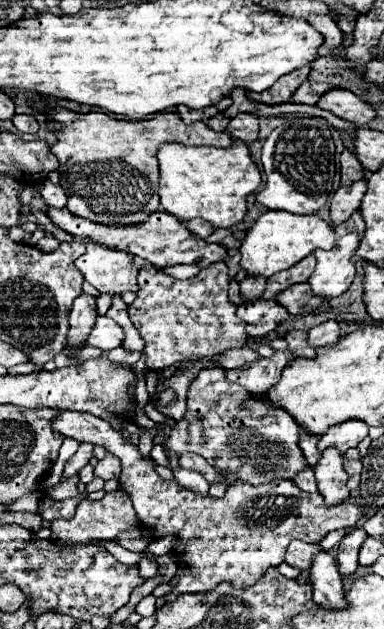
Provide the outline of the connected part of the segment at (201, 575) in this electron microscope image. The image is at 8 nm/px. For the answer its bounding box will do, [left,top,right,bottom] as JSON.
[51,411,363,599]

